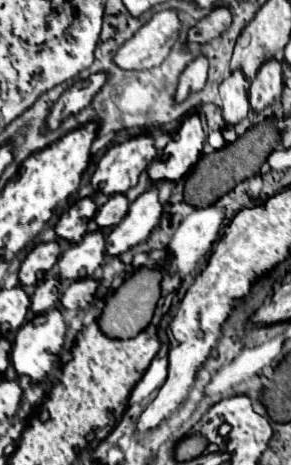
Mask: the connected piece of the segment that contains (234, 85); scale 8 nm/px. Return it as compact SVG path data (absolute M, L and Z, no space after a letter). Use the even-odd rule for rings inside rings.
M239 70L231 72L231 76L225 78L219 86L219 94L223 98L221 110L229 126L241 122L251 112L251 104L247 100L247 88L249 88L249 80Z

